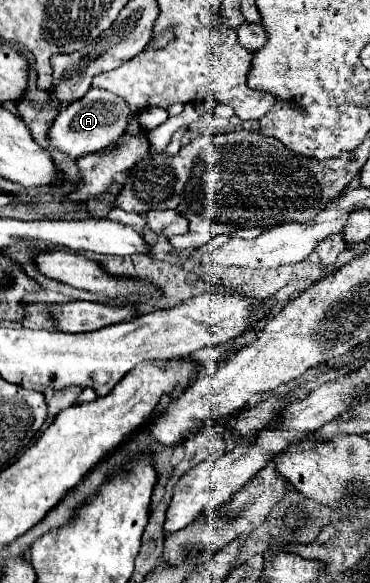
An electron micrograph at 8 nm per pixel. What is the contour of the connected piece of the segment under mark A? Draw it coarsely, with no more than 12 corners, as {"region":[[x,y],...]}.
{"region":[[91,88],[47,134],[69,158],[103,150],[127,126],[127,104]]}

